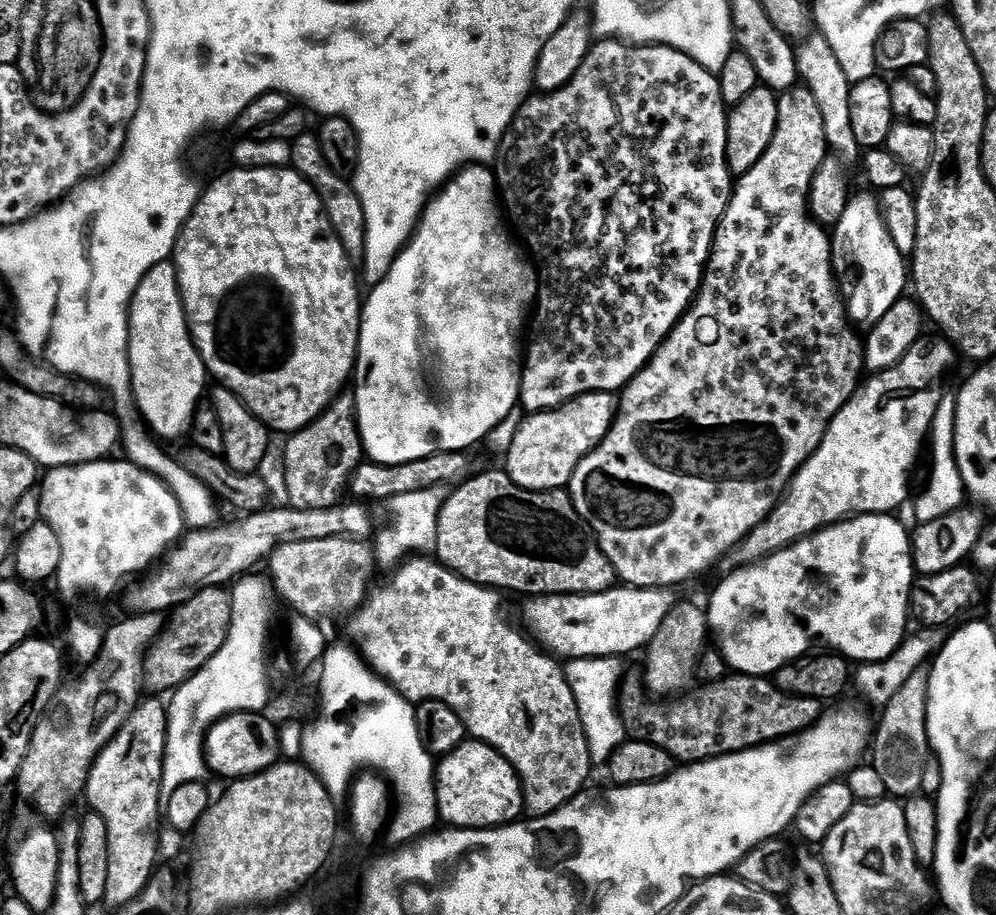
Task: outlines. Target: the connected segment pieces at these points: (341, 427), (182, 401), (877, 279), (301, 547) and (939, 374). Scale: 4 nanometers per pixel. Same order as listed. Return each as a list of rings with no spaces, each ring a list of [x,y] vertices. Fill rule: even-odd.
[[[341,394],[333,400],[332,405],[318,419],[310,422],[302,430],[291,433],[288,442],[283,445],[284,476],[287,505],[296,509],[333,508],[343,499],[343,492],[355,469],[363,461],[364,452],[360,443],[360,427],[356,424],[356,398],[352,394]]]
[[[171,259],[155,264],[132,295],[132,306],[128,310],[128,361],[132,371],[132,399],[143,423],[160,436],[186,428],[201,403],[200,395],[204,392],[204,383],[210,380],[210,373],[192,340],[192,329],[188,326],[188,316],[180,297],[176,266]]]
[[[871,191],[868,192],[849,199],[842,218],[834,225],[830,236],[832,267],[846,297],[848,319],[856,326],[871,326],[880,321],[886,310],[890,310],[890,306],[897,304],[905,295],[904,287],[907,289],[910,284],[906,257],[900,253],[898,246],[894,246],[890,230],[886,230],[879,199]]]
[[[348,535],[322,538],[314,542],[283,544],[278,546],[271,556],[267,557],[267,564],[269,570],[272,571],[270,584],[275,595],[279,599],[281,596],[296,611],[297,617],[313,622],[325,622],[324,620],[330,619],[331,616],[351,617],[368,599],[370,595],[368,583],[372,580],[372,568],[377,567],[373,545],[363,539],[353,539]]]
[[[925,335],[923,338],[916,340],[914,346],[910,346],[910,350],[903,356],[893,368],[885,368],[882,372],[869,375],[867,379],[861,383],[860,387],[856,389],[856,393],[849,400],[847,406],[828,426],[828,432],[824,435],[824,440],[818,446],[818,450],[811,456],[802,467],[797,470],[795,476],[792,477],[792,483],[786,489],[786,495],[781,499],[780,503],[771,514],[761,522],[761,524],[752,531],[746,539],[744,539],[737,548],[732,549],[730,553],[730,560],[733,560],[733,565],[747,566],[755,564],[764,559],[765,556],[770,556],[774,552],[780,552],[783,548],[789,548],[798,540],[803,540],[805,536],[811,536],[814,532],[819,532],[820,529],[828,527],[830,524],[839,524],[842,520],[847,520],[854,516],[861,514],[892,514],[904,504],[904,499],[908,496],[908,475],[912,472],[912,467],[916,464],[916,459],[920,456],[920,447],[925,447],[926,437],[929,435],[932,420],[935,418],[936,408],[942,399],[942,393],[938,389],[932,388],[948,371],[952,368],[952,363],[958,357],[957,349],[954,347],[951,340],[941,338],[939,340],[936,336]]]

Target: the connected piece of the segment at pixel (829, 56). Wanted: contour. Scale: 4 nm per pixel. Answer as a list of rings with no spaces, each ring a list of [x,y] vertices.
[[[812,35],[807,37],[809,40],[804,45],[799,45],[796,54],[796,65],[800,71],[799,79],[803,87],[808,88],[810,94],[814,94],[814,99],[818,102],[818,110],[822,110],[822,126],[826,130],[829,149],[845,161],[851,162],[862,152],[859,142],[854,138],[854,128],[850,126],[852,85],[849,84],[846,74],[842,74],[842,66],[838,66],[838,58],[834,58],[834,50],[830,50],[830,42],[826,42],[826,38],[822,35]]]

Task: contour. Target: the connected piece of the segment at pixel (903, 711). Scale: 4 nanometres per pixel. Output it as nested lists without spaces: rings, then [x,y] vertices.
[[[921,668],[917,670],[904,686],[896,692],[881,711],[880,720],[877,719],[873,739],[870,744],[870,763],[876,769],[882,782],[885,783],[891,797],[899,800],[909,799],[920,792],[922,784],[922,771],[925,760],[930,755],[930,745],[928,742],[928,686],[929,671]]]

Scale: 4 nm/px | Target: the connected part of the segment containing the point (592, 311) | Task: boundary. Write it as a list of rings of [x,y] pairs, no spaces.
[[[604,38],[599,42],[593,43],[592,47],[588,49],[587,58],[582,62],[582,66],[578,66],[578,70],[569,84],[563,84],[557,92],[533,95],[531,99],[520,107],[519,114],[512,119],[512,125],[508,127],[508,132],[504,135],[504,141],[500,144],[500,151],[494,161],[494,171],[498,185],[498,196],[502,201],[503,211],[506,213],[511,227],[515,229],[518,236],[518,231],[520,231],[521,237],[519,236],[519,239],[522,241],[523,247],[530,253],[540,278],[540,295],[534,304],[534,312],[536,308],[536,321],[532,324],[532,341],[529,344],[527,341],[526,355],[522,360],[522,371],[520,374],[519,403],[522,405],[522,408],[524,404],[525,413],[546,412],[576,399],[577,396],[585,396],[588,392],[611,392],[616,394],[627,388],[628,383],[646,367],[657,348],[663,344],[669,332],[675,328],[677,322],[683,318],[685,312],[688,311],[690,305],[695,301],[700,285],[704,283],[704,270],[708,267],[708,256],[712,252],[712,240],[716,236],[716,227],[724,216],[724,211],[730,202],[734,187],[734,173],[728,169],[728,113],[729,109],[722,98],[719,79],[713,73],[707,72],[701,64],[691,60],[686,54],[682,54],[673,48],[665,48],[663,44],[637,46],[631,42],[615,38]]]

